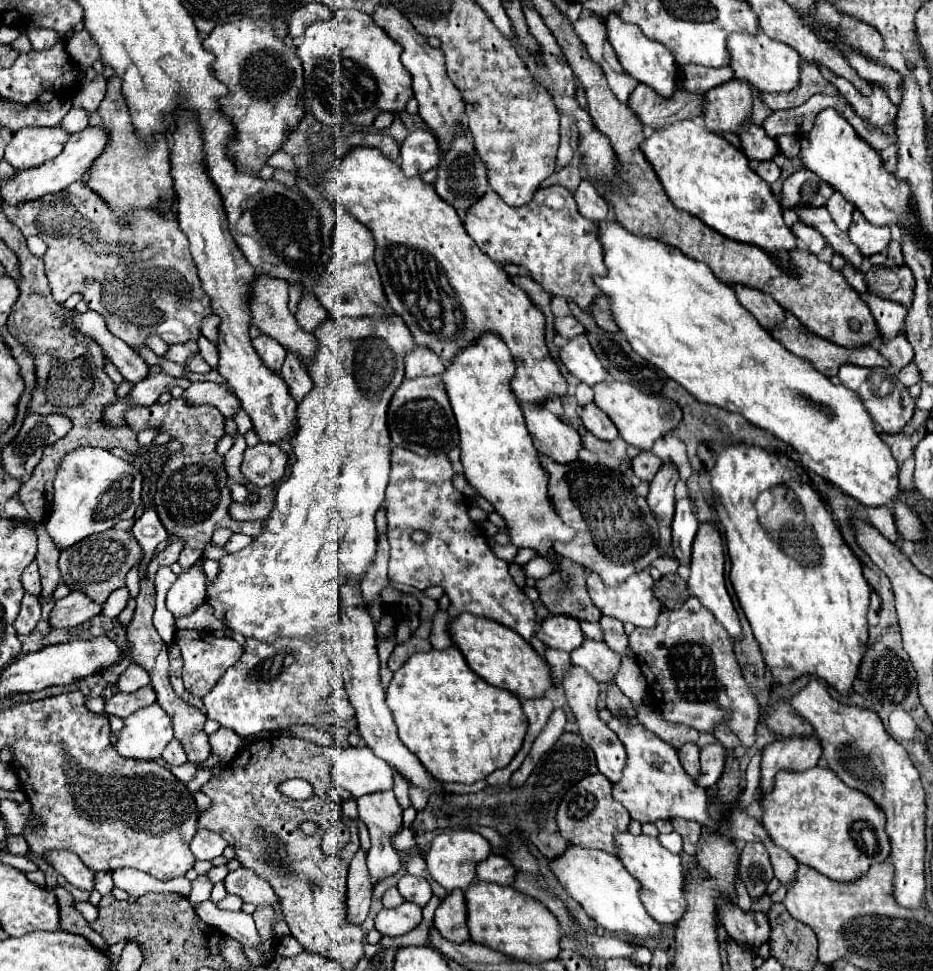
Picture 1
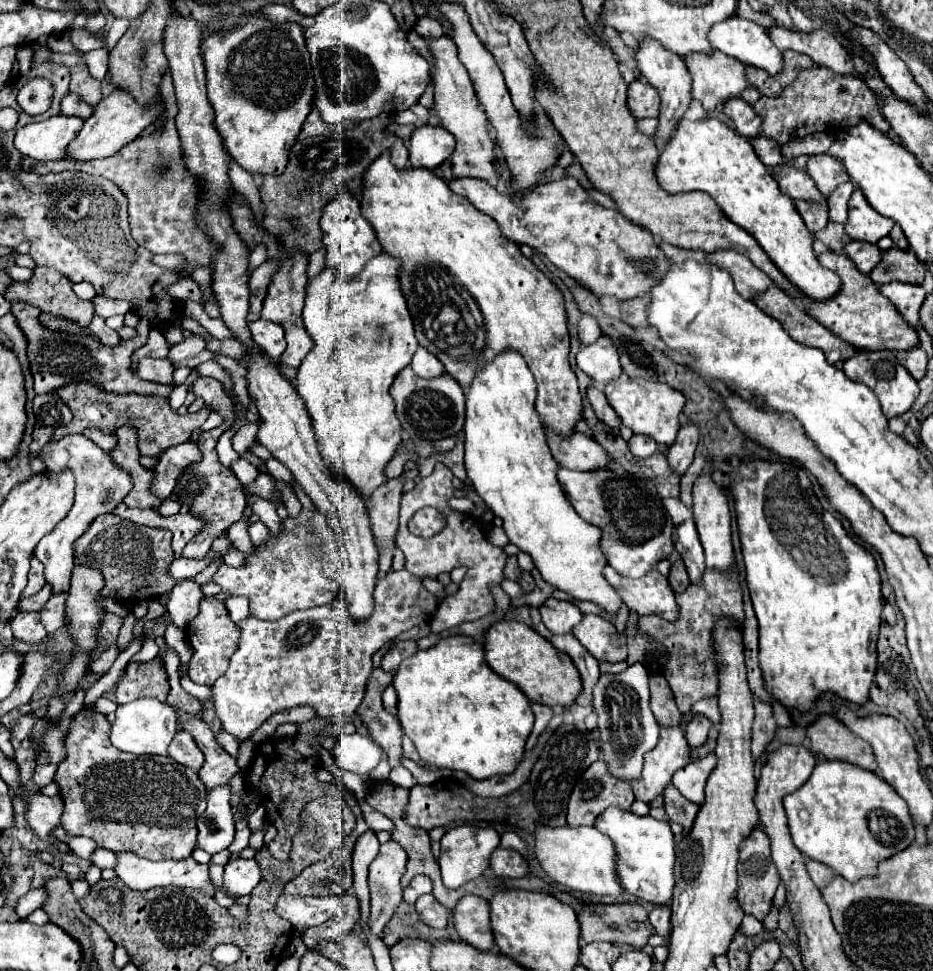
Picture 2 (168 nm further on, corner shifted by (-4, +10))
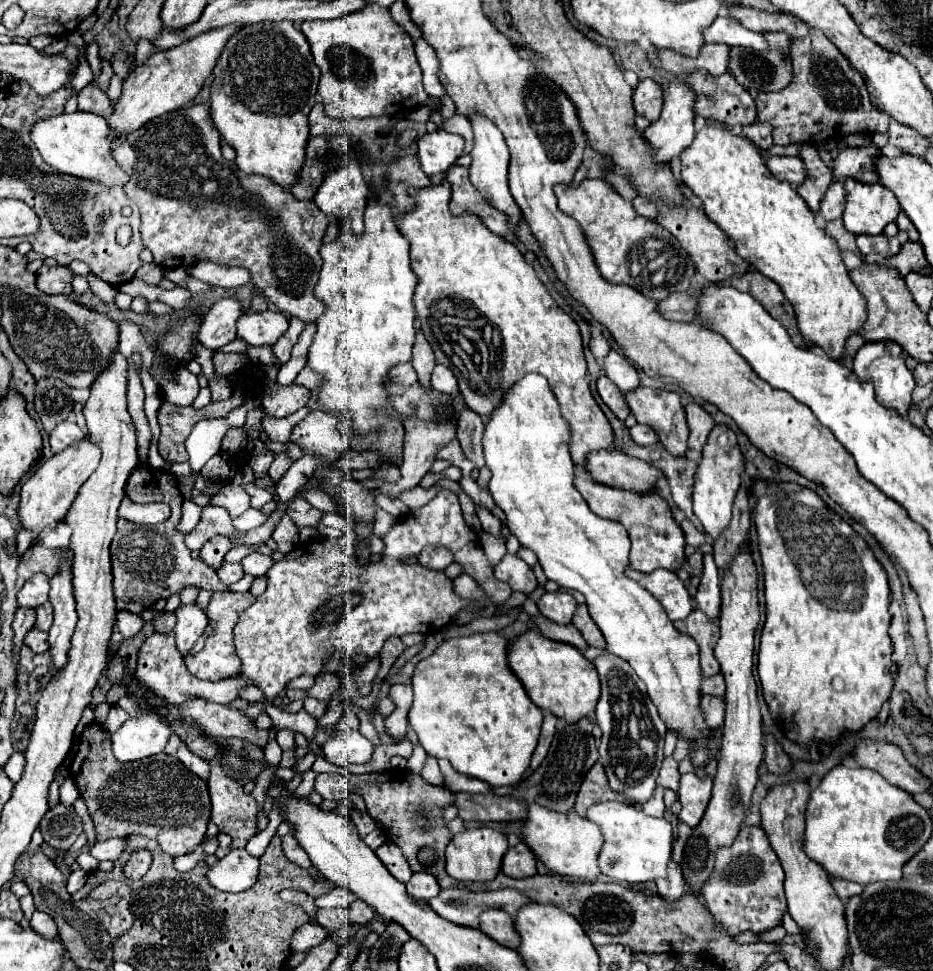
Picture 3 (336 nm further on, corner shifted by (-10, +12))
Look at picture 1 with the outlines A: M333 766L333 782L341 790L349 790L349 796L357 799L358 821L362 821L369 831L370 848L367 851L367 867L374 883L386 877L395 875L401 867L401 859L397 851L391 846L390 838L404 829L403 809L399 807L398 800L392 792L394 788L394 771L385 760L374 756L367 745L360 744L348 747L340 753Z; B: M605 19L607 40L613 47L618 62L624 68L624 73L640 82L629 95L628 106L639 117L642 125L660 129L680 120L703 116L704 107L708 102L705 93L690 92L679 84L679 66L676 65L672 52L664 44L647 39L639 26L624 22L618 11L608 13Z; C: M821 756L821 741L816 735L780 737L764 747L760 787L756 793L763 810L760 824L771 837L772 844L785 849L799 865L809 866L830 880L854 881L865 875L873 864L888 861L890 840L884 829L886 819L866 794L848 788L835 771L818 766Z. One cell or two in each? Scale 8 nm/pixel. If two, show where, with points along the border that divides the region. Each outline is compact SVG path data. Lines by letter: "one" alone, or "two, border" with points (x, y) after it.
A: two, border (391, 791), (366, 793), (357, 799)
B: two, border (640, 83), (645, 83), (664, 96), (670, 95), (679, 84)
C: two, border (817, 766), (802, 770), (780, 769), (774, 775), (768, 790), (763, 790), (761, 786)

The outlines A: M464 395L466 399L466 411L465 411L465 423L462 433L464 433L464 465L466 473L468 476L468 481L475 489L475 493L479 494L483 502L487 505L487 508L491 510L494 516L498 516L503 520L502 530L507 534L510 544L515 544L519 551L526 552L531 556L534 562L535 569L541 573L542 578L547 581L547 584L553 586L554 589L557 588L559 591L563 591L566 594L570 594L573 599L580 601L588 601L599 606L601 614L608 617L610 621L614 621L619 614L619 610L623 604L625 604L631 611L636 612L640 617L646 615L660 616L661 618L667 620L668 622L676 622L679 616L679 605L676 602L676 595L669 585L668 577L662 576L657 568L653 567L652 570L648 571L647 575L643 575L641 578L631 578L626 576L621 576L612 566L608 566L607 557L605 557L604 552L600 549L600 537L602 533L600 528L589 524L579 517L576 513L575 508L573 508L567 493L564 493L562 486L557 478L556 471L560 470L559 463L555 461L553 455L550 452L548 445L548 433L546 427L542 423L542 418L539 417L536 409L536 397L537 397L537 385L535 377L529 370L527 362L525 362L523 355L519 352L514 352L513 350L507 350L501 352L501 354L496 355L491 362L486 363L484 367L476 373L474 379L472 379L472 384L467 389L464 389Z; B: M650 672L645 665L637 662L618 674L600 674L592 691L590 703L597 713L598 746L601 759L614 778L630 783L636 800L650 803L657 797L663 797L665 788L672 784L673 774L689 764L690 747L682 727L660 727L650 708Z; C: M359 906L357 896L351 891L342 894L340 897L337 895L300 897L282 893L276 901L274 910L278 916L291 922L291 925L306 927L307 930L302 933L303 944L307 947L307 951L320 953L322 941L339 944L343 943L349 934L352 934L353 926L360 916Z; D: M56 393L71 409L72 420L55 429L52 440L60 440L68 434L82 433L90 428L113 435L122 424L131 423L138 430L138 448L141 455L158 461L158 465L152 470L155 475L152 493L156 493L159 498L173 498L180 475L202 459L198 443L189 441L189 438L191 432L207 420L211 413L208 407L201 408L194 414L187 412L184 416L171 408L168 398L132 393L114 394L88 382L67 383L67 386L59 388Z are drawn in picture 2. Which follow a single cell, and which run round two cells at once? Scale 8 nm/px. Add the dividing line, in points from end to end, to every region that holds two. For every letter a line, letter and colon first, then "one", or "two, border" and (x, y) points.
A: two, border (607, 565), (602, 569), (603, 576), (616, 589), (624, 603)
B: two, border (660, 727), (656, 743), (643, 757), (639, 778), (629, 782)
C: two, border (339, 897), (333, 915), (318, 926), (309, 926), (307, 928)
D: two, border (188, 441), (182, 441), (167, 447), (155, 458)

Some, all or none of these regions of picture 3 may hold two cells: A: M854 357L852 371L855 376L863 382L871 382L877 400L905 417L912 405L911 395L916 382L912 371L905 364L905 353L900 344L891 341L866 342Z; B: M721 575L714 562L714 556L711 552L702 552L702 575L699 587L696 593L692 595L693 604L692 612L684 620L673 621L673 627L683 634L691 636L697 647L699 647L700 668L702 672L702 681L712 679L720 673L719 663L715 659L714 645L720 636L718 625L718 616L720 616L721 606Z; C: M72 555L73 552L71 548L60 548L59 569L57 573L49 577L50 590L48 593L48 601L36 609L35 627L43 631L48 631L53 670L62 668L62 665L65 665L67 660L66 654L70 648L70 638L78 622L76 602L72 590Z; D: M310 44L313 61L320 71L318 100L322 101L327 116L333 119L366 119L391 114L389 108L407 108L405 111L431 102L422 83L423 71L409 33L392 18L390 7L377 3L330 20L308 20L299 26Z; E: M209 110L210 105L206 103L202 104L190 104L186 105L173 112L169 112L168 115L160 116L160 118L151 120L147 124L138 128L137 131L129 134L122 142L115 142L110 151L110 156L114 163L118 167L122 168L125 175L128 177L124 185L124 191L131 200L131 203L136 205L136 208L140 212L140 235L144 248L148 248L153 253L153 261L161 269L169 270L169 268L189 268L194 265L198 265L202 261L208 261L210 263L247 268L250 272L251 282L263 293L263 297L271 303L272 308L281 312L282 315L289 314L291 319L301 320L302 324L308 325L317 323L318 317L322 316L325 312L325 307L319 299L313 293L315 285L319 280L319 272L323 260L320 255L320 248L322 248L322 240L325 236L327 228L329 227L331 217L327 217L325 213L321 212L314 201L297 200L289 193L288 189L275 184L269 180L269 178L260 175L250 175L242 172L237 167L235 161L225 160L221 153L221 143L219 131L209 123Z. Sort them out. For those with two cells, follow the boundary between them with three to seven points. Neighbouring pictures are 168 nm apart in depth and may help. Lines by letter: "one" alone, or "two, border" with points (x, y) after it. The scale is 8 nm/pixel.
A: one
B: two, border (694, 605), (699, 606), (708, 615), (717, 619)
C: two, border (48, 600), (53, 611), (53, 621), (48, 630)
D: one
E: one

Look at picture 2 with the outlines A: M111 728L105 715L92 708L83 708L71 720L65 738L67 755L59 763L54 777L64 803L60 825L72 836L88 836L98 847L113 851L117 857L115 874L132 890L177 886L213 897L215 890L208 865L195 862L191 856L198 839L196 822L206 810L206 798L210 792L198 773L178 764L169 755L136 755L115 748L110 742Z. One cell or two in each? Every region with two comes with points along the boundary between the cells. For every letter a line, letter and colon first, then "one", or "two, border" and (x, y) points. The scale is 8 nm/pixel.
A: two, border (115, 853), (120, 850), (129, 850), (152, 860), (182, 859), (188, 855), (190, 856)

